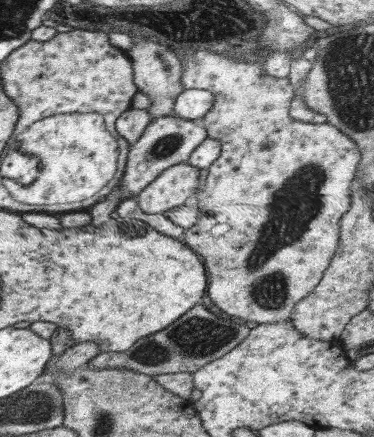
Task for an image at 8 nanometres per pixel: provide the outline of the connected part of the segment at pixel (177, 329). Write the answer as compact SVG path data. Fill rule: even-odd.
M196 304L180 316L173 324L146 337L140 338L130 349L124 352L100 352L90 359L85 368L126 368L146 375L164 373L194 373L200 367L208 365L214 359L224 357L249 333L248 324L232 317L223 319L210 312L202 304Z

